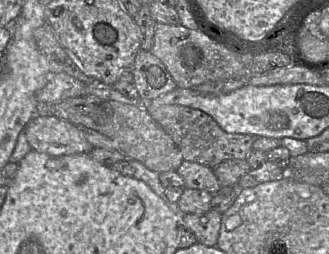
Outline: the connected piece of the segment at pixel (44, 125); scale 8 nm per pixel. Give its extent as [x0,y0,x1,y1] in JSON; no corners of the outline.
[24,115,94,157]

